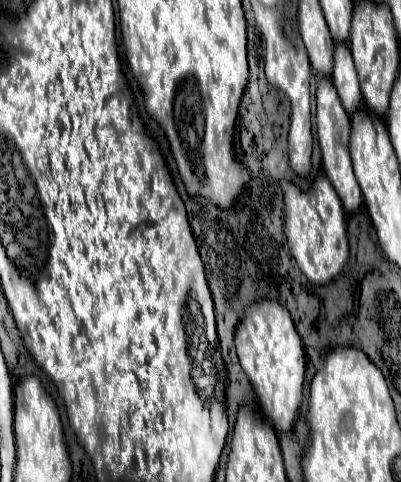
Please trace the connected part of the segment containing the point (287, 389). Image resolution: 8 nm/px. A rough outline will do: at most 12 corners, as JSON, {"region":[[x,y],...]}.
{"region":[[250,305],[236,329],[260,411],[290,431],[306,355],[288,309]]}

